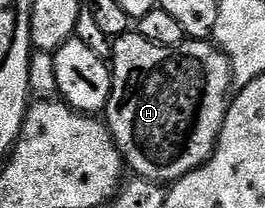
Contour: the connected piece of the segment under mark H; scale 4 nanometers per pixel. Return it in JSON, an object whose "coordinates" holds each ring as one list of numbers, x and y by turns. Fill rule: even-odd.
{"coordinates":[[132,30,114,37,109,61,111,97,105,109,105,123,123,155,126,167,136,177,167,186,197,170,213,154,225,122,229,97,233,92,230,62,211,40,188,39,179,48,149,42]]}

